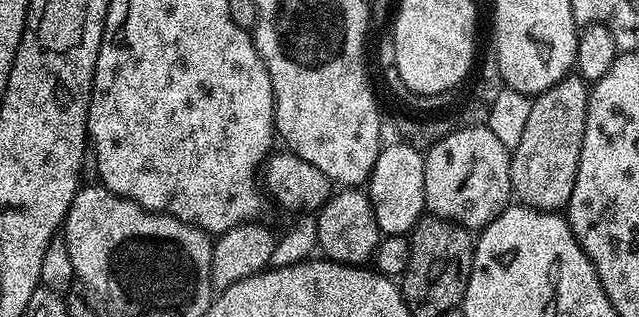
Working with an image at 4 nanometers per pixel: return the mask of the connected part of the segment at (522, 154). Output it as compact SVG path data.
M569 74L561 82L557 82L553 86L549 86L549 90L539 93L531 102L529 110L529 118L525 125L525 131L521 134L521 142L517 142L517 146L511 152L511 191L514 199L520 205L528 208L535 208L538 212L559 212L566 209L569 198L573 194L573 182L577 182L577 166L581 162L581 142L585 138L585 118L589 110L589 84L582 76L578 74Z

